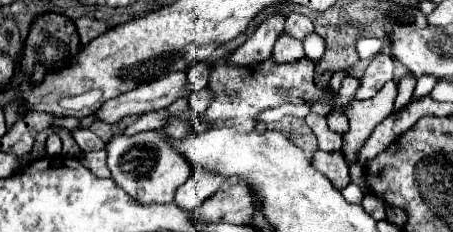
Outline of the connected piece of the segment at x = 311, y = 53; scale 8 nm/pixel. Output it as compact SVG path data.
M312 35L312 37L304 39L304 59L318 65L324 57L324 51L326 51L326 45L320 35Z

